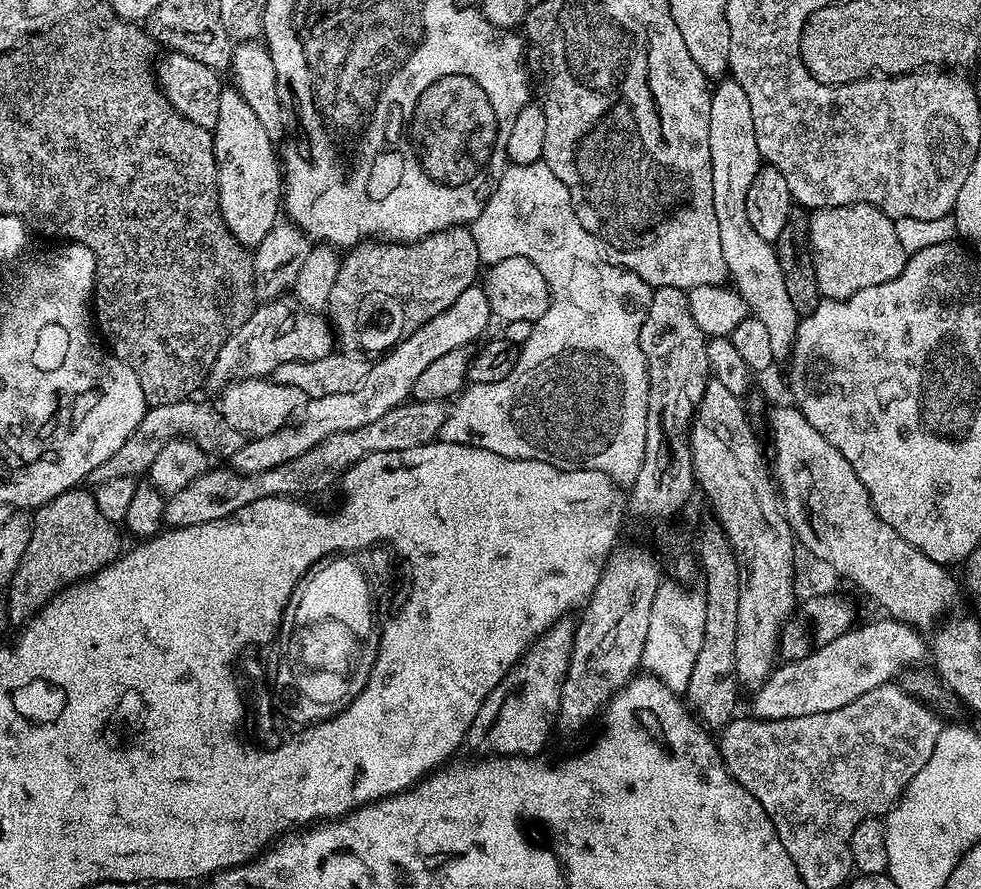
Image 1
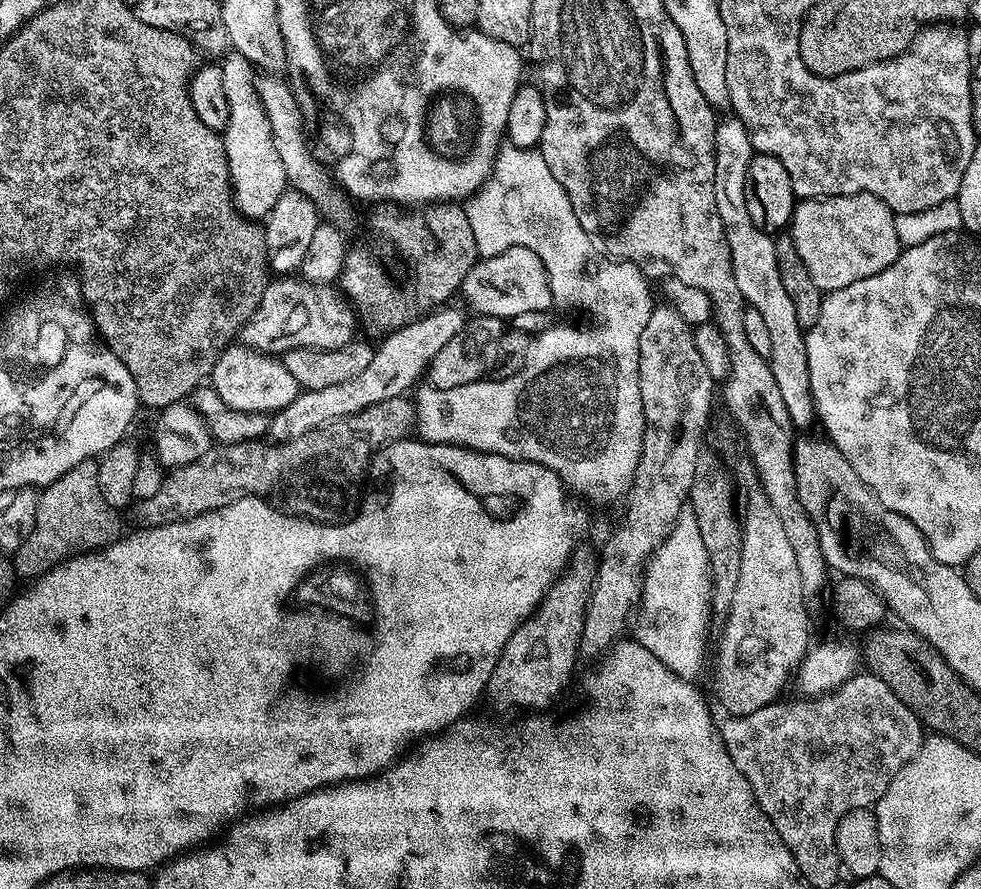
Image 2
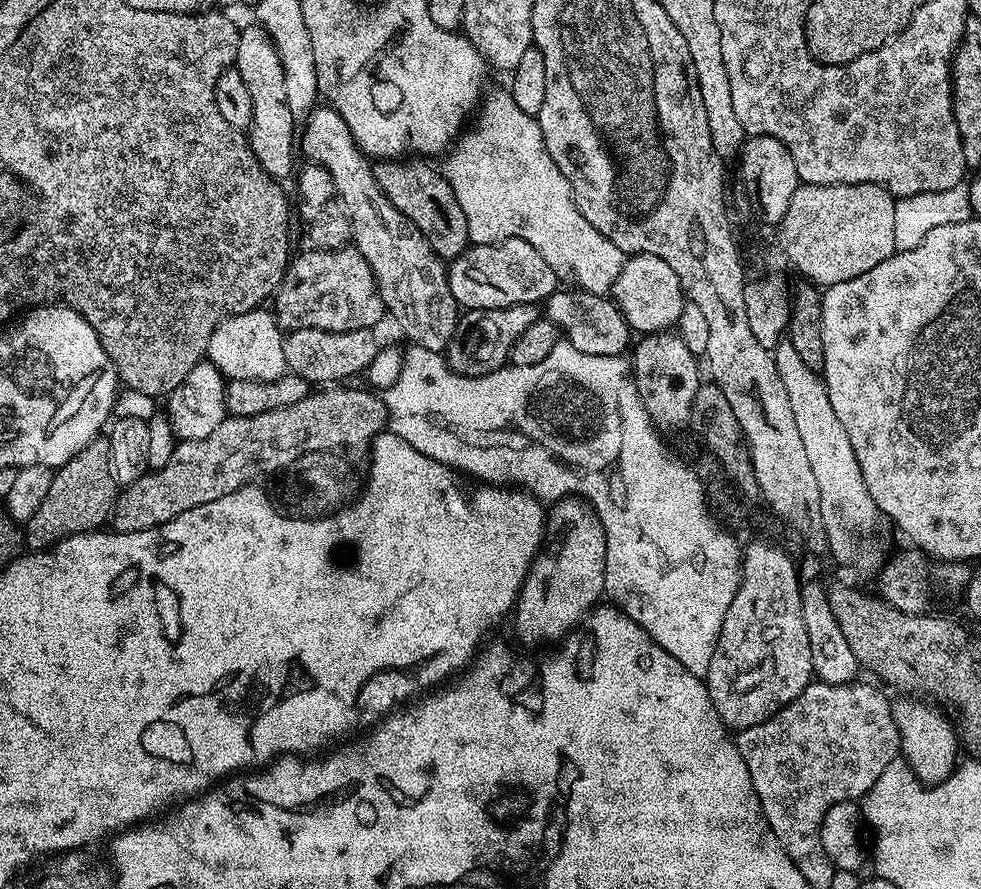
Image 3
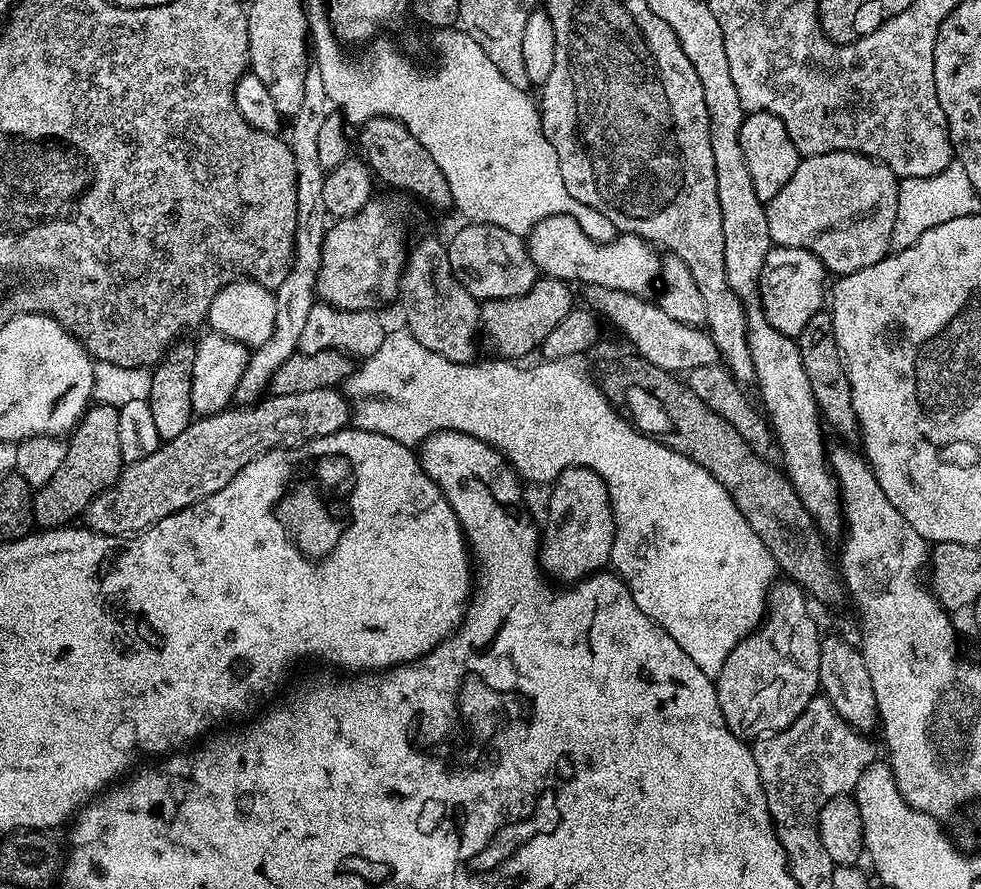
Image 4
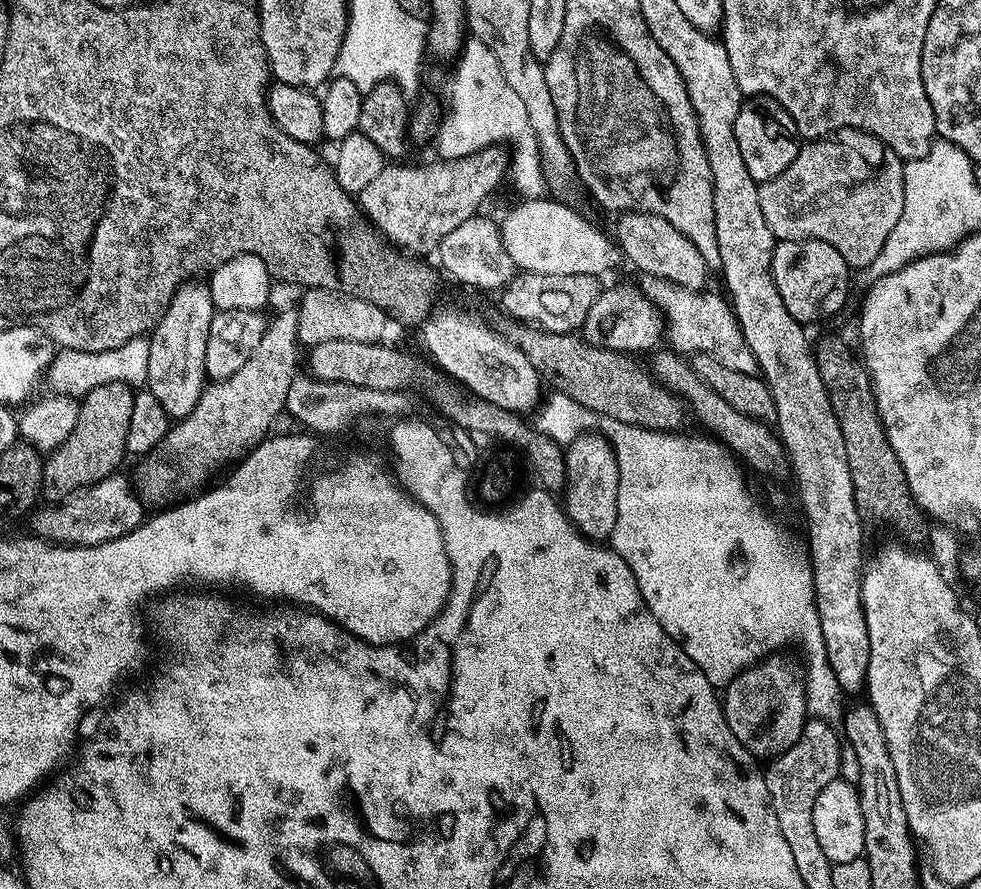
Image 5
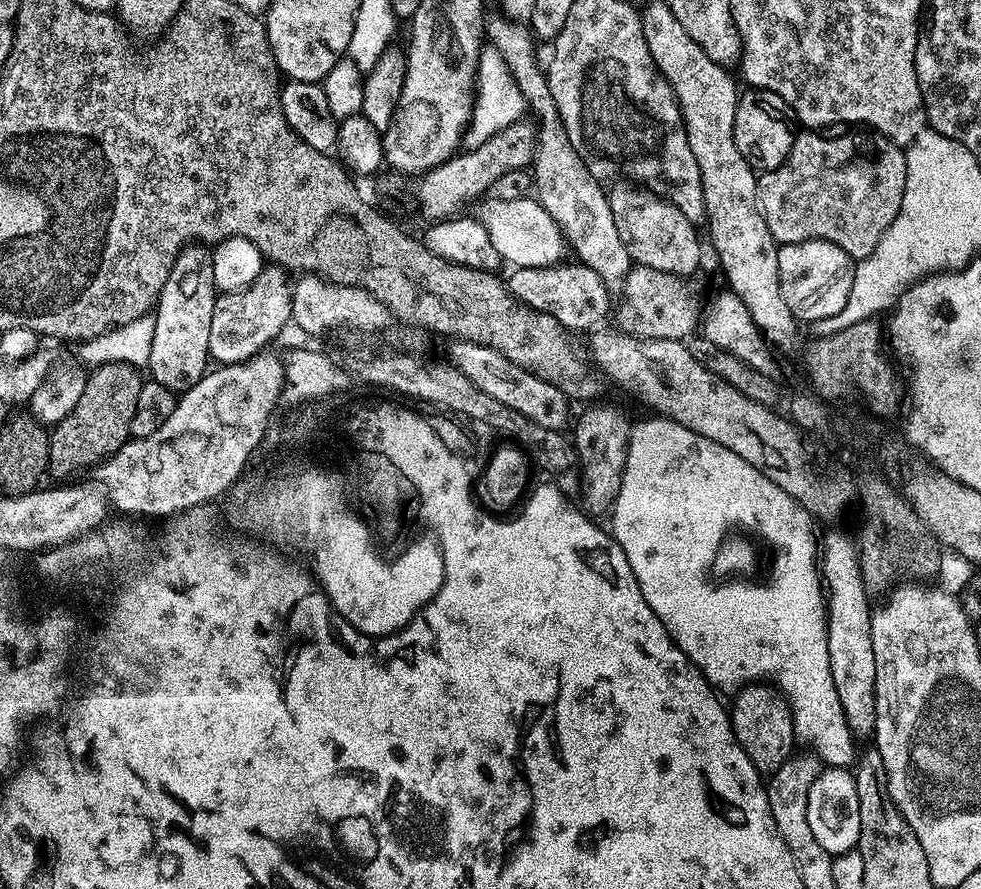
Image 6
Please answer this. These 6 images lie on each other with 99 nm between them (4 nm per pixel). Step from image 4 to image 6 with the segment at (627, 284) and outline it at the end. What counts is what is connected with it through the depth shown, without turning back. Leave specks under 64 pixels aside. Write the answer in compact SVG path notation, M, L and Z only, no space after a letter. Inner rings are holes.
M491 196L479 201L481 204L478 219L489 234L490 242L494 244L501 261L509 260L512 268L529 268L558 264L565 259L565 236L554 218L550 218L550 214L541 206L539 199L499 200L498 197Z

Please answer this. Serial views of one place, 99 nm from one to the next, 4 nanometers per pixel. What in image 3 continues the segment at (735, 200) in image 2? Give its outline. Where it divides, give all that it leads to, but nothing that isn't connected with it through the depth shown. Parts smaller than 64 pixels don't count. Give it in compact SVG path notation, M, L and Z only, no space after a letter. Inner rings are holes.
M787 338L781 339L774 355L782 386L786 386L786 394L790 398L790 410L794 410L794 422L798 425L810 471L818 481L818 498L822 502L822 522L828 535L831 559L840 564L853 564L864 572L879 573L886 560L876 541L882 517L874 498L870 498L870 490L866 490L862 468L858 466L858 458L854 458L854 448L850 446L846 429L842 427L842 422L838 422L834 406L830 406L823 375L817 369L806 366L802 354L794 350Z

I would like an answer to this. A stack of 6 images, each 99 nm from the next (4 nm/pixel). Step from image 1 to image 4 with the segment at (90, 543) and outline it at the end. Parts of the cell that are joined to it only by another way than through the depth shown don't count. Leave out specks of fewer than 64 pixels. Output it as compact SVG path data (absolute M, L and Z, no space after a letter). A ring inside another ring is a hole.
M97 402L84 413L67 441L68 449L62 466L58 466L54 478L33 495L32 519L41 529L60 530L79 521L76 519L87 513L89 502L120 479L125 462L118 442L119 418L119 407Z

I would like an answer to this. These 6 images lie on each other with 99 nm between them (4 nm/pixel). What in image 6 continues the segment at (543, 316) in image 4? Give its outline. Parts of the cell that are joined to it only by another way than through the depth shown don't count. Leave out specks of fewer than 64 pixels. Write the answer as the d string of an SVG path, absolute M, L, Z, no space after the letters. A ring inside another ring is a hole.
M561 262L548 266L512 268L510 272L512 277L507 277L506 280L508 290L516 295L528 308L533 308L534 310L545 312L554 318L558 318L558 322L564 328L569 330L575 330L575 328L588 328L587 330L595 329L597 325L599 325L596 323L608 312L608 299L610 299L608 288L605 286L602 278L588 266L579 262L568 263L569 262Z

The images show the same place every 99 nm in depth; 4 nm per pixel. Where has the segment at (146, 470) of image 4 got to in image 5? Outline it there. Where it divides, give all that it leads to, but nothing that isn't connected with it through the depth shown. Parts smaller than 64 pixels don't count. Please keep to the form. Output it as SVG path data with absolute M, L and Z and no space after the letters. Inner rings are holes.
M121 474L107 476L102 482L92 484L84 491L55 506L44 506L30 516L32 528L37 537L53 544L93 548L111 540L117 540L136 531L145 523L144 508L138 497L132 493L128 480Z

